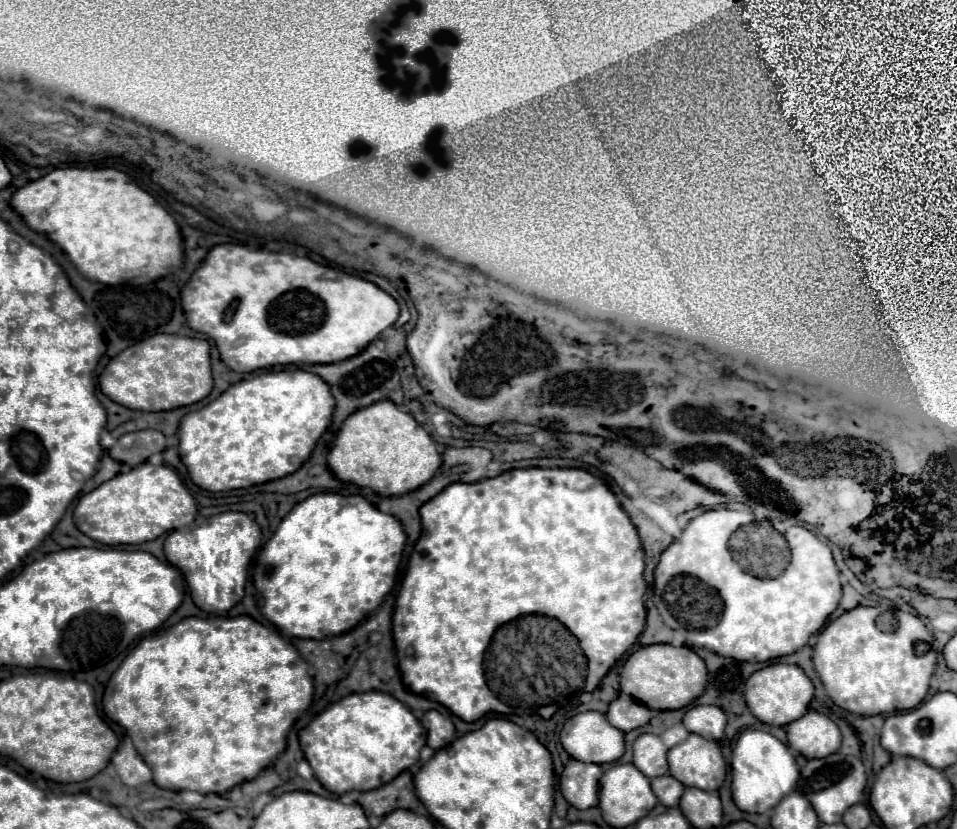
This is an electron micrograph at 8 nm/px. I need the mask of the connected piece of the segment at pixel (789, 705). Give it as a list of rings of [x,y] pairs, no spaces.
[[[770,664],[770,666],[754,672],[746,680],[744,698],[746,698],[748,708],[760,722],[770,724],[770,726],[786,726],[790,722],[798,720],[798,716],[804,716],[808,712],[812,694],[814,694],[814,686],[800,666]]]

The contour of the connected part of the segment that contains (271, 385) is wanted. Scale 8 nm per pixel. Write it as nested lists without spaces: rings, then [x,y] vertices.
[[[280,370],[280,372],[266,372],[266,374],[260,374],[260,376],[254,376],[254,378],[248,378],[248,380],[240,380],[232,386],[228,386],[216,400],[212,400],[210,404],[206,404],[204,408],[196,410],[196,412],[190,412],[186,414],[182,420],[180,420],[180,426],[178,426],[178,452],[180,452],[180,460],[184,462],[184,466],[188,468],[188,474],[192,478],[192,482],[204,490],[212,490],[212,492],[226,492],[226,490],[236,490],[236,488],[248,488],[248,486],[256,486],[256,484],[264,484],[264,482],[270,482],[270,480],[278,480],[278,478],[284,478],[288,474],[294,474],[310,456],[314,444],[318,442],[318,438],[324,434],[324,430],[328,428],[330,424],[330,418],[332,418],[332,410],[334,410],[334,398],[330,396],[330,388],[326,388],[326,382],[320,378],[320,376],[314,376],[310,372],[304,372],[304,370]]]

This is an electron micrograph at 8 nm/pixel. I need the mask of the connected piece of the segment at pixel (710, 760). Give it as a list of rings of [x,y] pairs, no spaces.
[[[690,734],[682,744],[668,750],[670,774],[684,786],[718,790],[726,776],[726,762],[720,746],[698,734]]]

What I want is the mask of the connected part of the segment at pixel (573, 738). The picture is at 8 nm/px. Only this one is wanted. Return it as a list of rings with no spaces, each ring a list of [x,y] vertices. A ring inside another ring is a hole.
[[[582,712],[572,716],[562,732],[560,732],[560,742],[564,746],[564,750],[582,762],[594,762],[594,764],[608,764],[618,760],[624,754],[624,732],[614,728],[604,714],[600,712]]]

